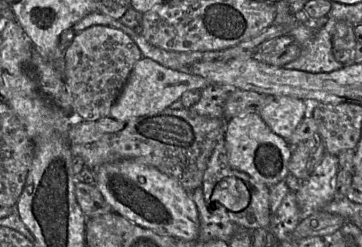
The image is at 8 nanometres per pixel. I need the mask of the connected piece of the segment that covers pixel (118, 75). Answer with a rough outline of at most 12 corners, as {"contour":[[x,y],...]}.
{"contour":[[92,25],[65,51],[77,119],[109,116],[143,57],[122,29]]}

